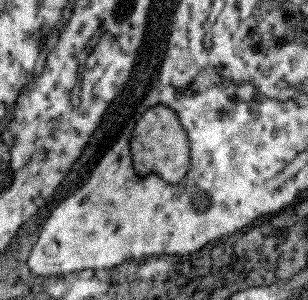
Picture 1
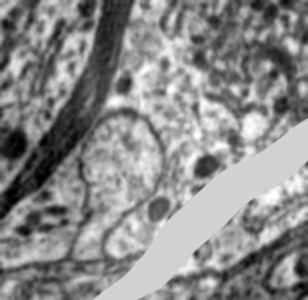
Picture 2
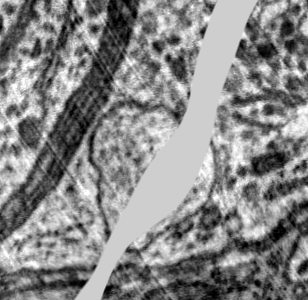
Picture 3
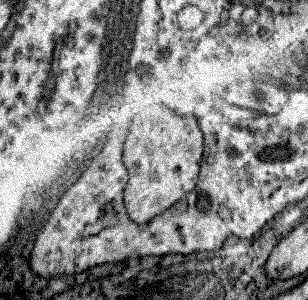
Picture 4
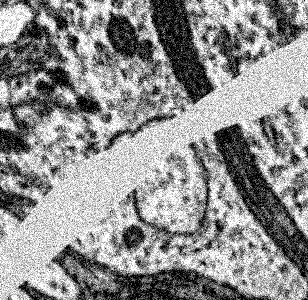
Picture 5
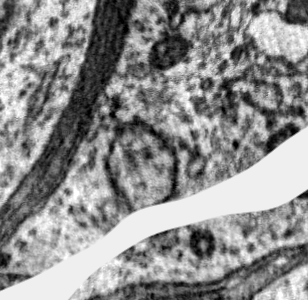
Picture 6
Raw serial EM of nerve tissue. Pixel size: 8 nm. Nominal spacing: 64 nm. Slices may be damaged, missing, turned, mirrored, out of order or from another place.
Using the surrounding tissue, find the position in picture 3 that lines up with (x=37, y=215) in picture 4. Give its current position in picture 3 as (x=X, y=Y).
(x=8, y=219)

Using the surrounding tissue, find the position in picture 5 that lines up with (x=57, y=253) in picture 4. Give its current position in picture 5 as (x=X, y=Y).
(x=271, y=278)

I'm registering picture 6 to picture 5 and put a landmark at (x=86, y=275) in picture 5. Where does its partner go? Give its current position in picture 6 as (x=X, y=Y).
(x=251, y=283)

